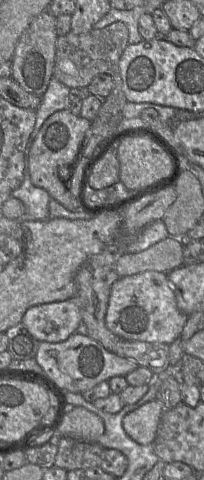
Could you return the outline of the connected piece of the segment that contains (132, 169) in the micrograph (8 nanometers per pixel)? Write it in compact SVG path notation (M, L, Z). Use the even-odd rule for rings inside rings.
M128 137L118 144L120 182L134 190L171 178L174 165L167 151L147 137Z

